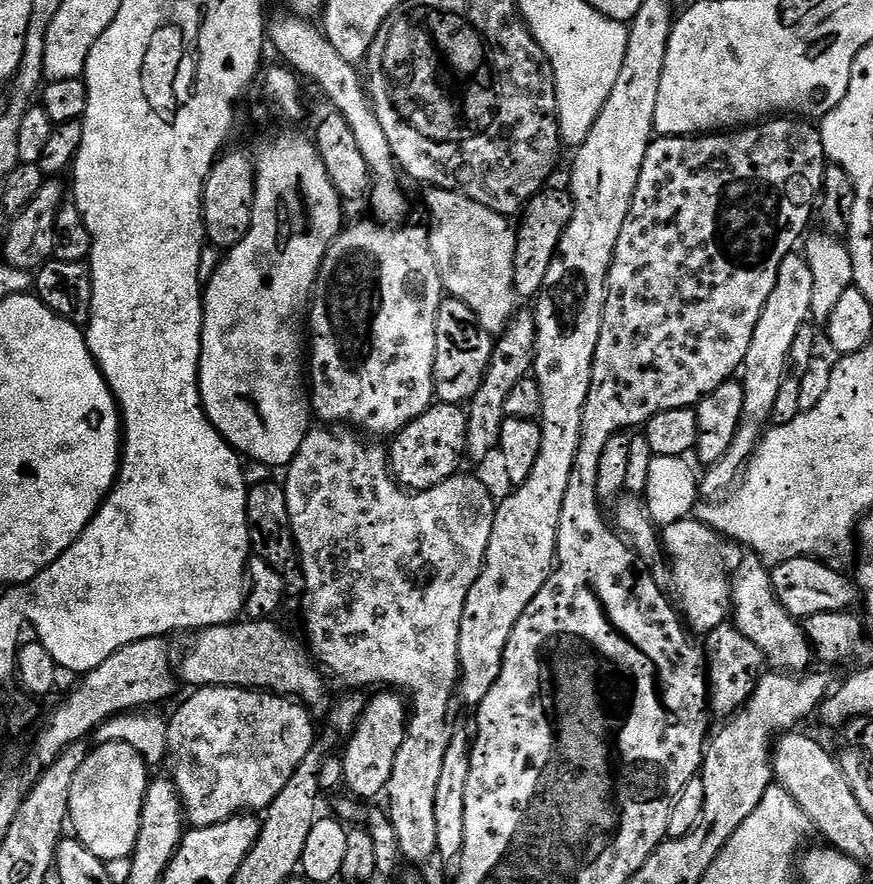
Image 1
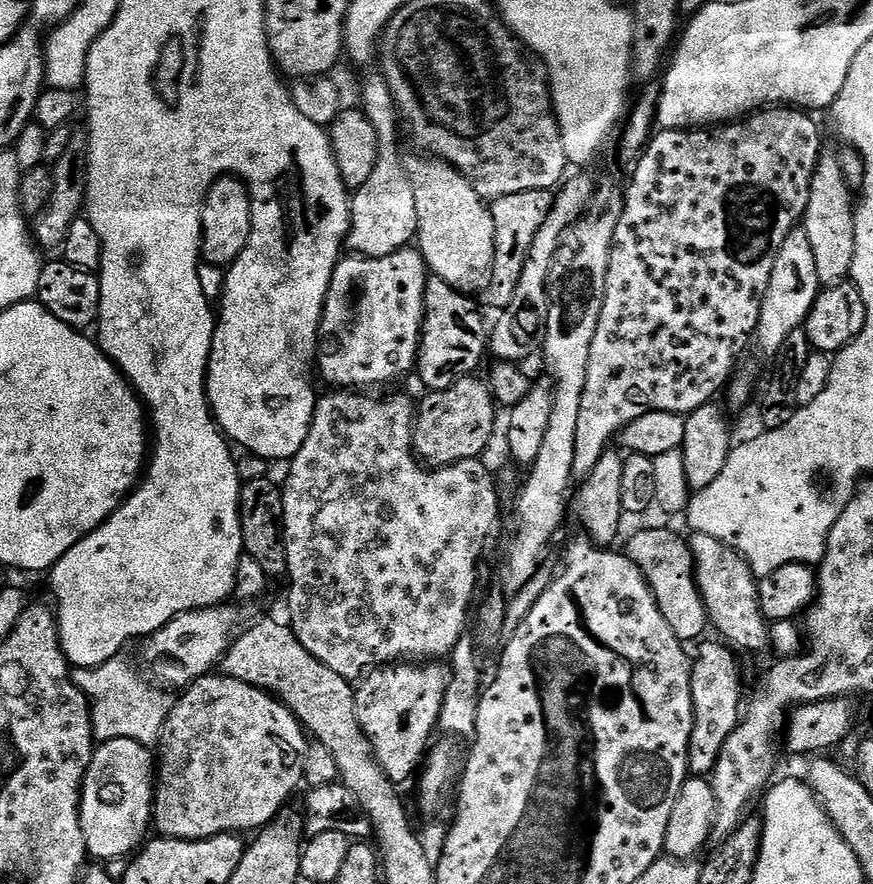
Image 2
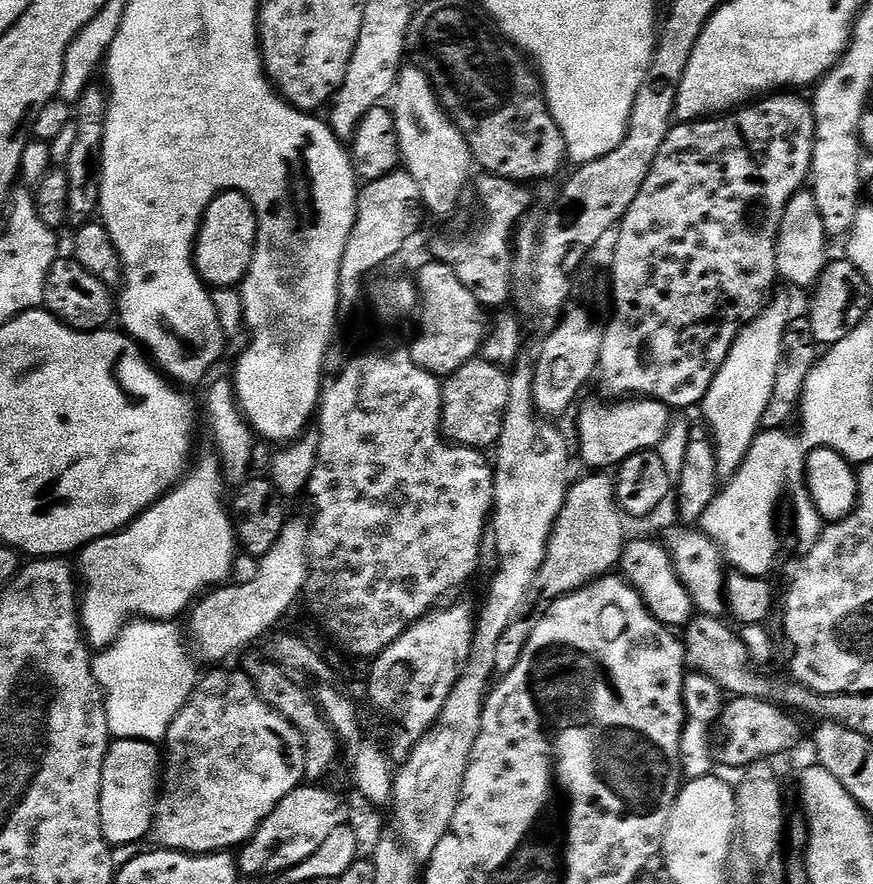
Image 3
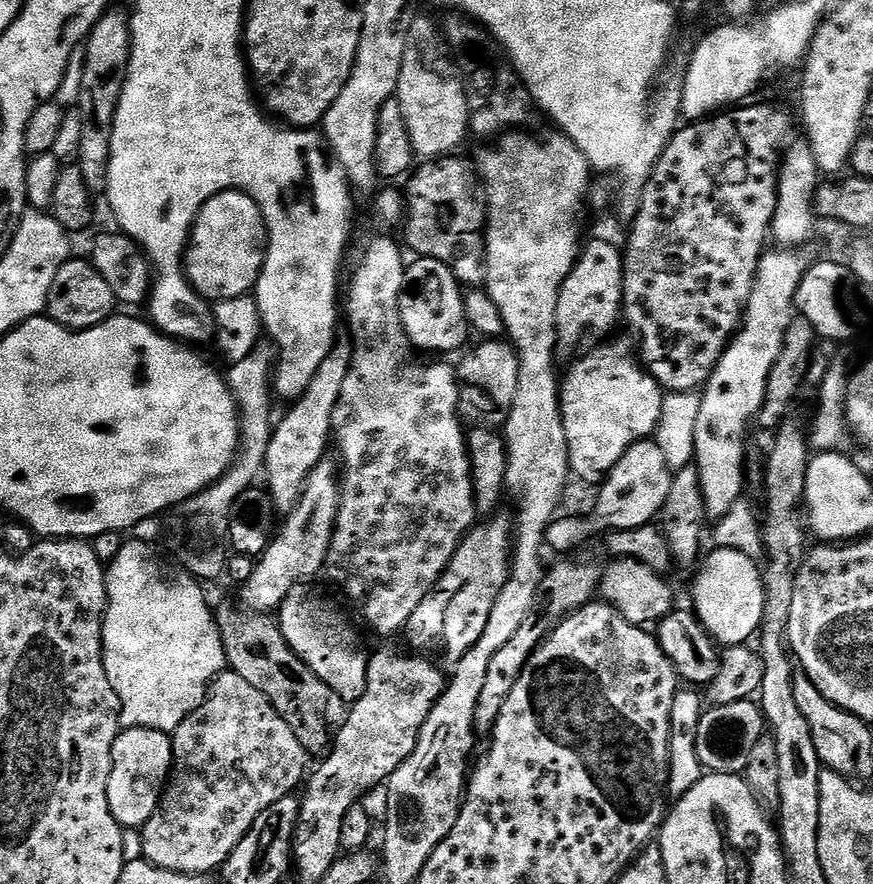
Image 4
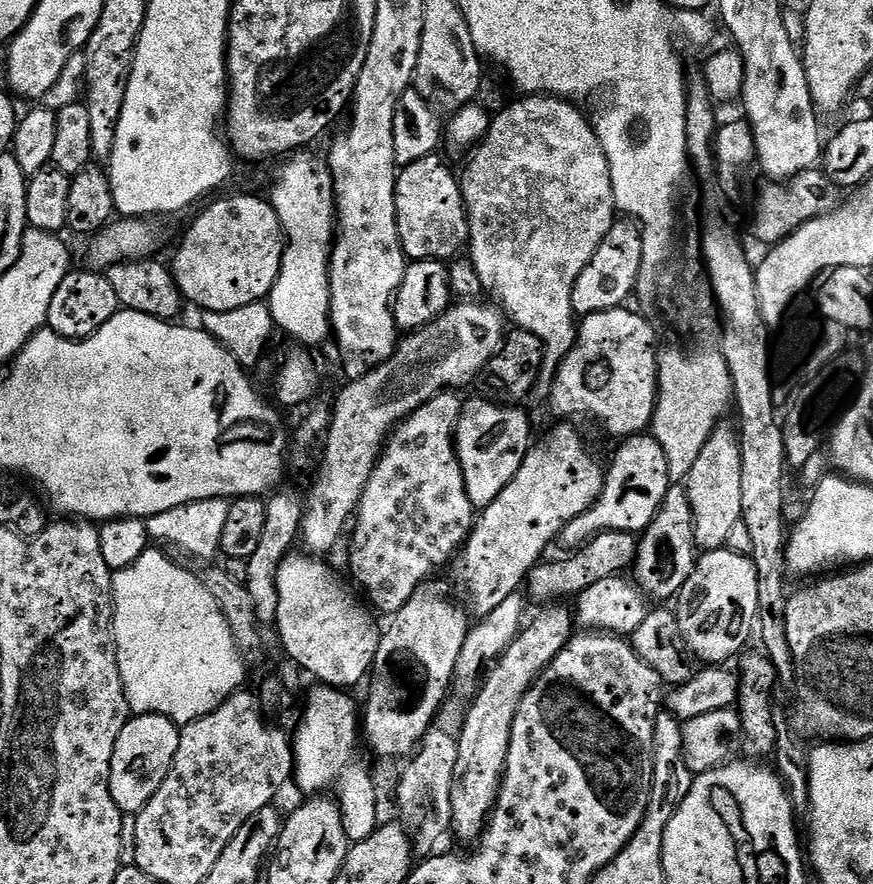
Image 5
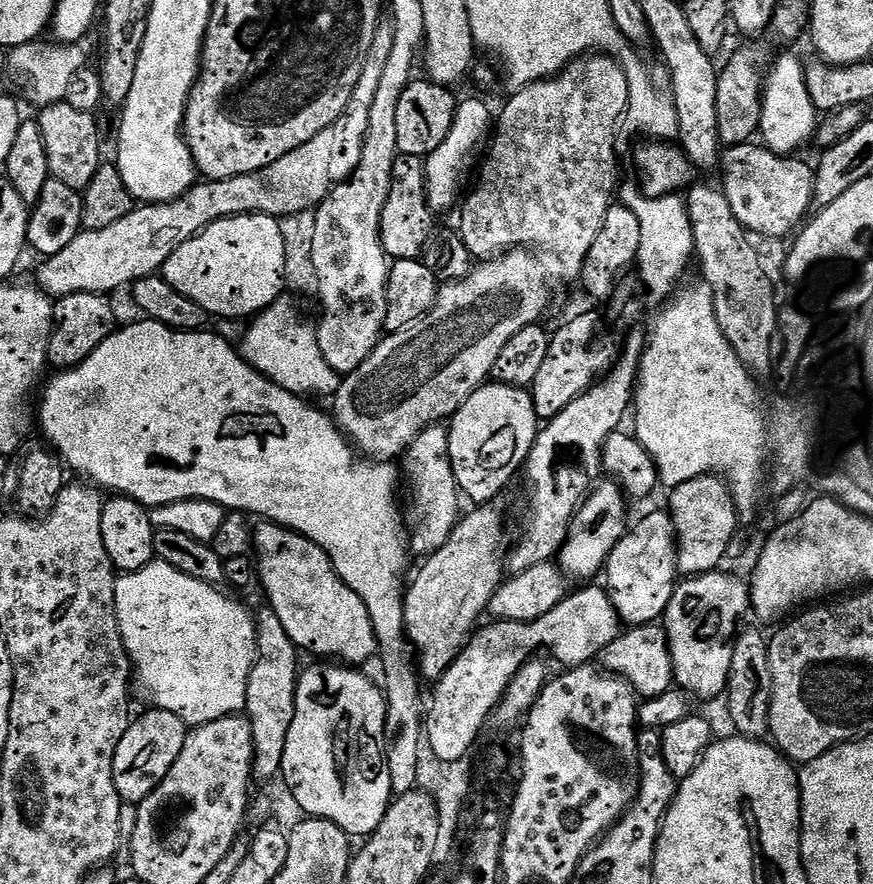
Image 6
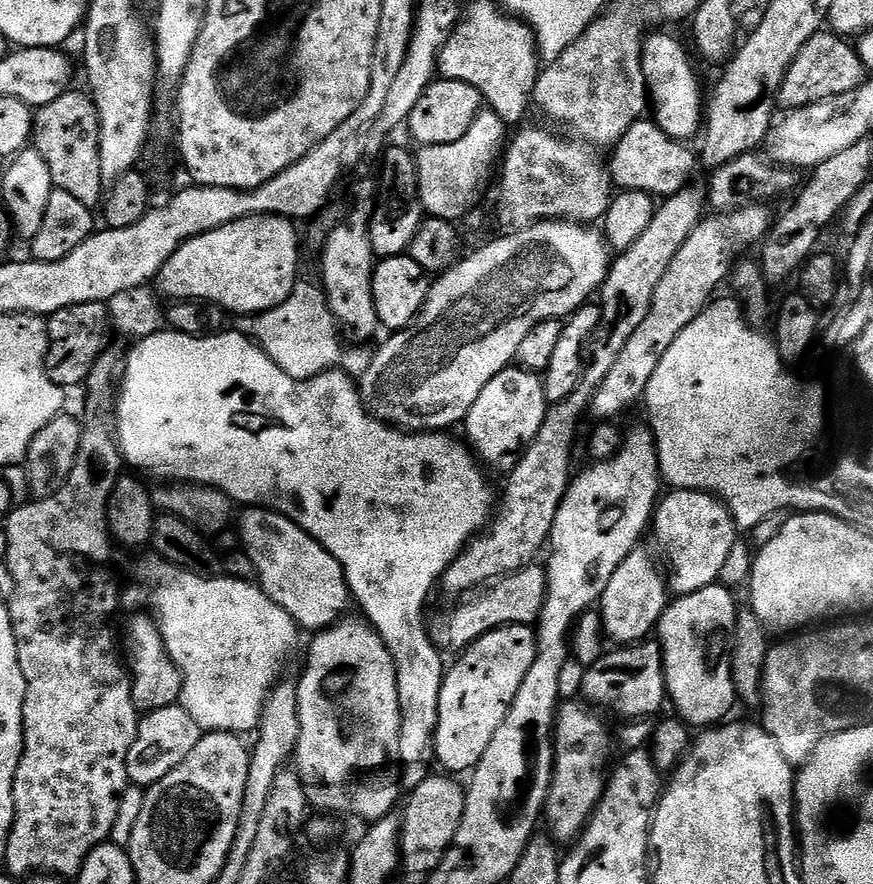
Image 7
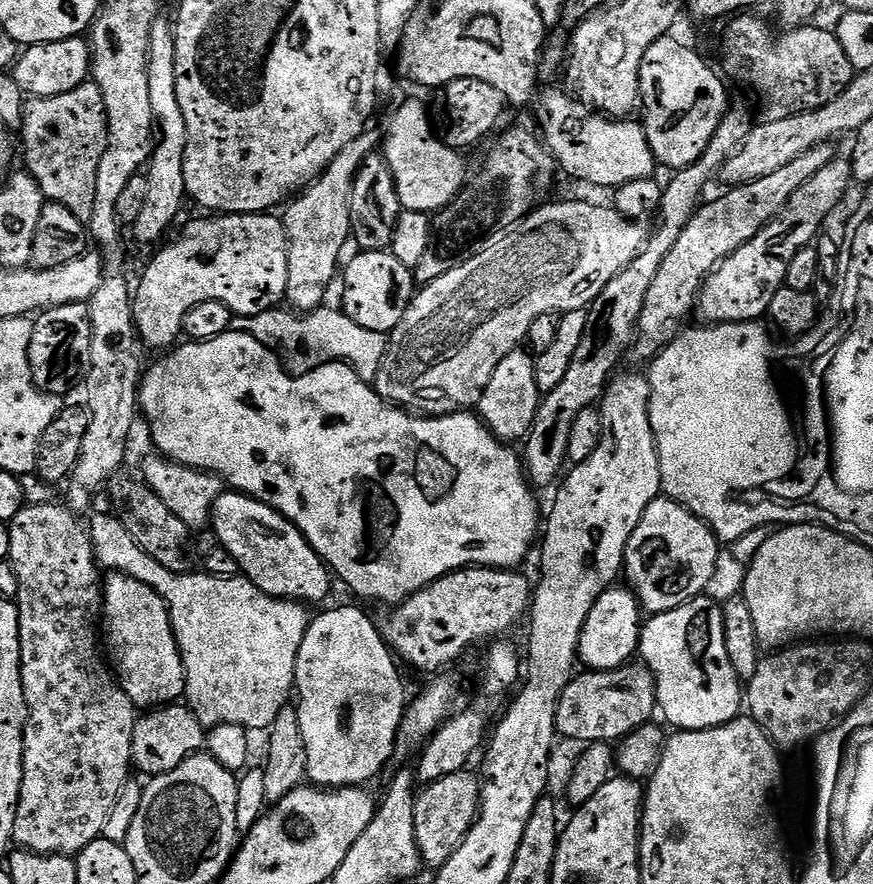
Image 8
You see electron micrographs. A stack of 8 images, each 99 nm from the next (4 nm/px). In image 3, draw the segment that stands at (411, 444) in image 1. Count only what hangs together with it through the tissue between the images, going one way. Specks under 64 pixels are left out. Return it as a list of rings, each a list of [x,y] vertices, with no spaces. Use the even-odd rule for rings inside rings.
[[[482,358],[466,362],[442,384],[440,431],[445,440],[462,448],[491,449],[500,441],[504,411],[510,398],[509,373]]]

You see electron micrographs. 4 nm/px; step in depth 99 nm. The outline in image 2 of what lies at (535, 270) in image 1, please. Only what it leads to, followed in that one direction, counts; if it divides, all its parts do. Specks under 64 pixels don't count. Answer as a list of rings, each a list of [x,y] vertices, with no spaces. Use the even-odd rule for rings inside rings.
[[[553,189],[522,190],[522,194],[506,194],[506,198],[491,201],[490,207],[494,226],[496,227],[496,257],[492,263],[490,281],[496,291],[497,309],[510,306],[510,298],[514,298],[514,290],[518,290],[518,278],[522,278],[522,270],[526,266],[526,258],[530,254],[530,246],[542,230],[542,222],[554,206],[556,197]]]

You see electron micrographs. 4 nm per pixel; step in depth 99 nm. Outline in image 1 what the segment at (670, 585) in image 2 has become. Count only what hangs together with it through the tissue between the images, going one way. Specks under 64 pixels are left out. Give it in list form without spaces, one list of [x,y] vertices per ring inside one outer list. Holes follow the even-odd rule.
[[[689,518],[669,524],[663,529],[662,547],[670,561],[670,572],[674,580],[676,576],[676,592],[680,595],[678,608],[687,627],[693,633],[707,634],[725,624],[732,611],[729,541],[710,526]]]

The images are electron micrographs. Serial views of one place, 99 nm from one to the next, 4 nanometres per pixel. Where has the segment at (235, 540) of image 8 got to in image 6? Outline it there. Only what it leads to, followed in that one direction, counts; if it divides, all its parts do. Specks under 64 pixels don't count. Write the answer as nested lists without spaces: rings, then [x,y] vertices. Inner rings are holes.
[[[260,522],[254,528],[254,556],[258,561],[259,583],[264,583],[264,592],[268,595],[267,603],[274,614],[278,614],[278,622],[282,622],[286,634],[290,634],[301,653],[313,652],[316,658],[335,658],[348,666],[364,666],[360,664],[377,655],[376,635],[366,602],[362,602],[362,598],[358,598],[358,594],[354,594],[354,590],[342,582],[336,567],[332,565],[332,559],[314,542],[281,524]]]

